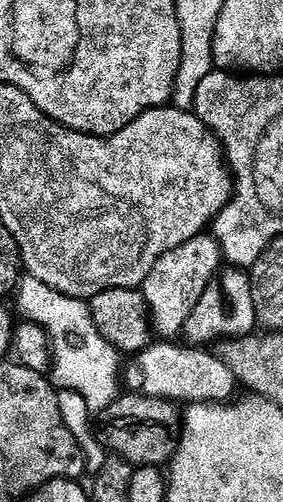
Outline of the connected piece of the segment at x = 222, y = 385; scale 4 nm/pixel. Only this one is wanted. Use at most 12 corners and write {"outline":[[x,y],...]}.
{"outline":[[154,341],[124,369],[134,393],[226,403],[238,384],[209,350]]}

